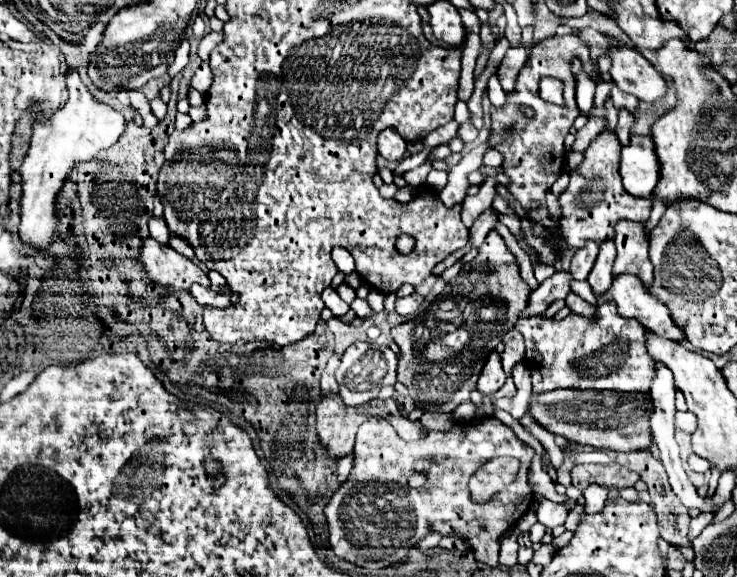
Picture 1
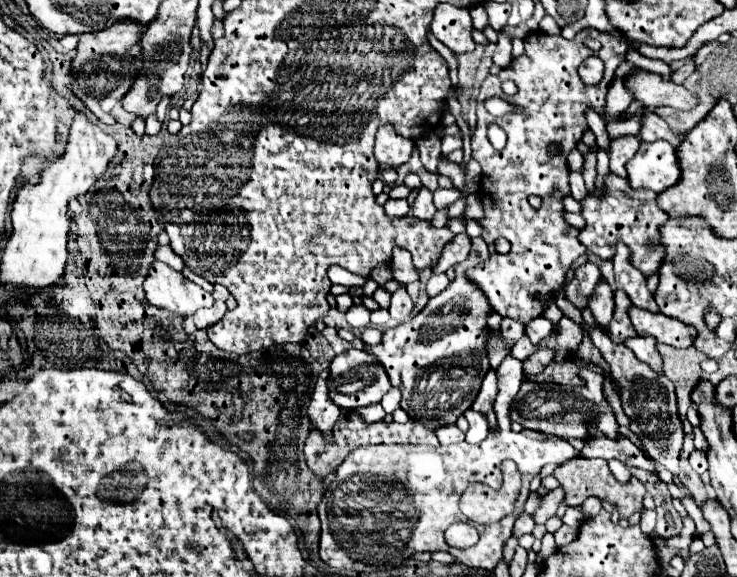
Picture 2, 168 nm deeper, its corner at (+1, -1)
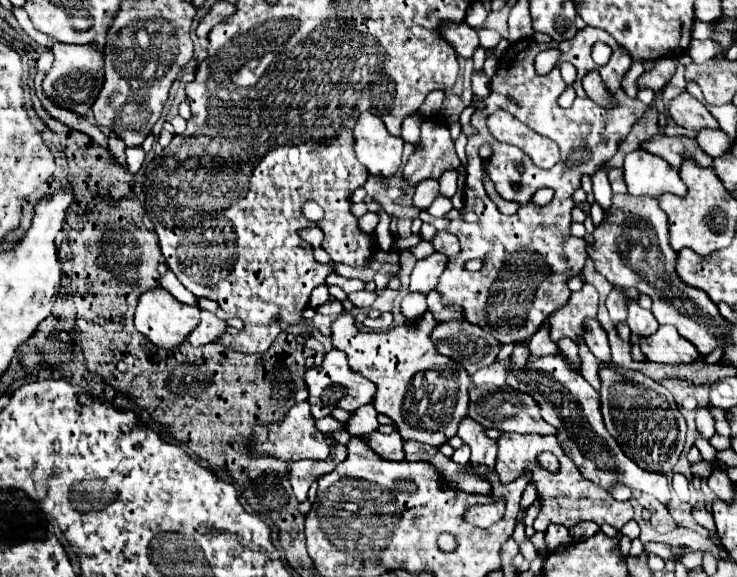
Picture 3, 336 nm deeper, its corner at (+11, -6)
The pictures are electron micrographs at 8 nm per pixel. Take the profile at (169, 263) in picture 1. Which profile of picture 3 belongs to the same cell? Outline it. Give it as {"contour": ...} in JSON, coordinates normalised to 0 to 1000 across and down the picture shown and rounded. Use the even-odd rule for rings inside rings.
{"contour":[[[212,497],[201,508],[195,508],[187,522],[185,532],[185,546],[182,546],[182,567],[212,601],[225,605],[225,608],[236,608],[239,601],[244,601],[255,581],[263,574],[263,567],[271,560],[271,536],[269,532],[258,532],[250,529],[244,522],[239,522],[225,501]]]}

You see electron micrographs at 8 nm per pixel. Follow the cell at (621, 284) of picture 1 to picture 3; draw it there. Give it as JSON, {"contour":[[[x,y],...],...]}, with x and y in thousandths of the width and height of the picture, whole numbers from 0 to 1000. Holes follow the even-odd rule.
{"contour":[[[898,563],[887,581],[871,588],[868,605],[879,626],[906,633],[942,629],[950,619],[944,601],[923,584],[912,563]]]}

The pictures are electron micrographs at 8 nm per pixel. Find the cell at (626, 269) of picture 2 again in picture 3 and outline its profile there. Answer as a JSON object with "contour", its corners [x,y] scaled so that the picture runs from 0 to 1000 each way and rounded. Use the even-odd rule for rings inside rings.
{"contour":[[[855,522],[855,529],[852,529],[852,563],[855,563],[855,574],[858,574],[858,581],[855,581],[855,612],[858,612],[858,622],[863,622],[863,626],[877,626],[874,622],[874,615],[871,615],[871,608],[868,608],[868,588],[874,584],[874,581],[885,581],[885,577],[890,577],[890,570],[893,570],[893,556],[887,553],[887,546],[885,546],[885,539],[879,539],[879,536],[871,536],[863,522]]]}

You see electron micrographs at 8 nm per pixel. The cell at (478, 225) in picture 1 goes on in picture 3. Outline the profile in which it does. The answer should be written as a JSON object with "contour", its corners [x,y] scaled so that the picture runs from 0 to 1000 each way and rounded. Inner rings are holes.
{"contour":[[[586,438],[583,445],[567,452],[559,470],[559,487],[556,487],[554,504],[581,511],[592,497],[594,480],[602,470],[602,463],[605,463],[605,445],[597,438]]]}

